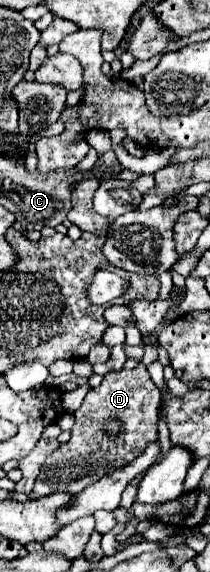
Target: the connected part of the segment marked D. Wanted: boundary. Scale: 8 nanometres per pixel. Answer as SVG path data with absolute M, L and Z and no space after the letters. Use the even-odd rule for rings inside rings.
M137 364L133 370L123 368L119 372L107 372L101 386L91 388L81 408L73 412L75 426L71 428L71 440L67 444L61 444L59 450L55 450L47 458L29 498L37 500L53 492L77 494L99 478L131 464L137 456L145 452L151 442L159 440L159 406L159 388L149 378L145 364ZM109 420L119 424L119 432L109 434L105 430Z

